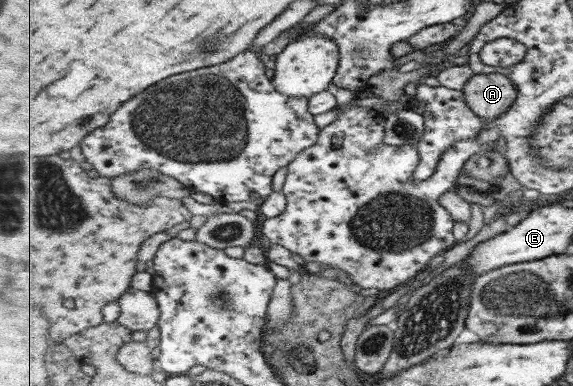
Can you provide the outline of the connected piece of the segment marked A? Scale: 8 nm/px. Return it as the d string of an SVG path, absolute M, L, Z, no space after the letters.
M499 72L475 74L463 90L470 107L486 122L499 119L519 98L514 82Z

